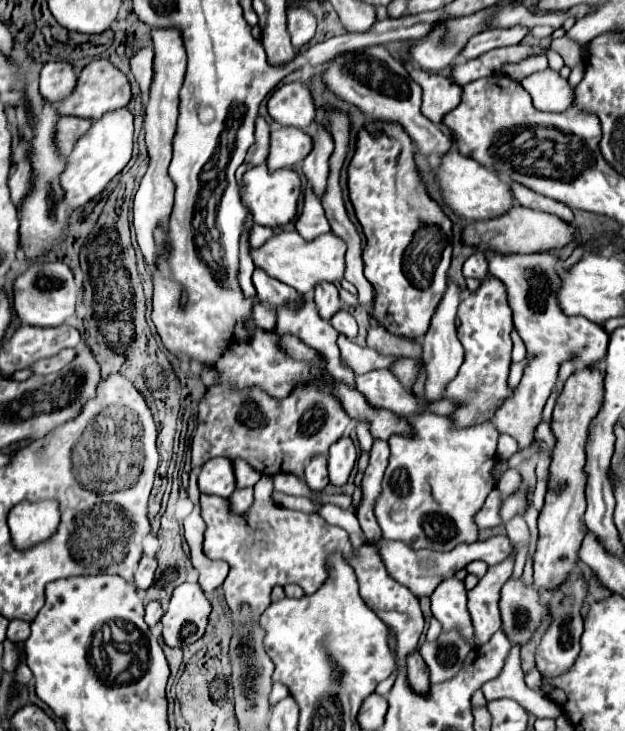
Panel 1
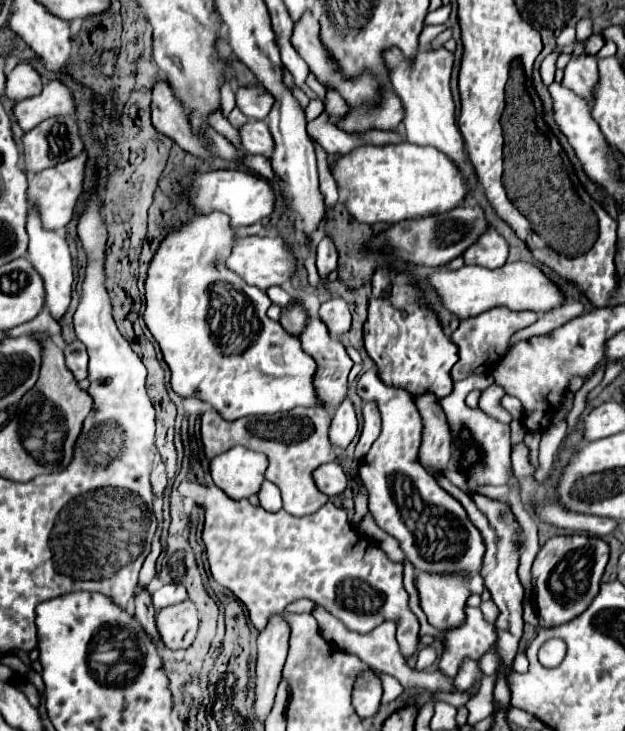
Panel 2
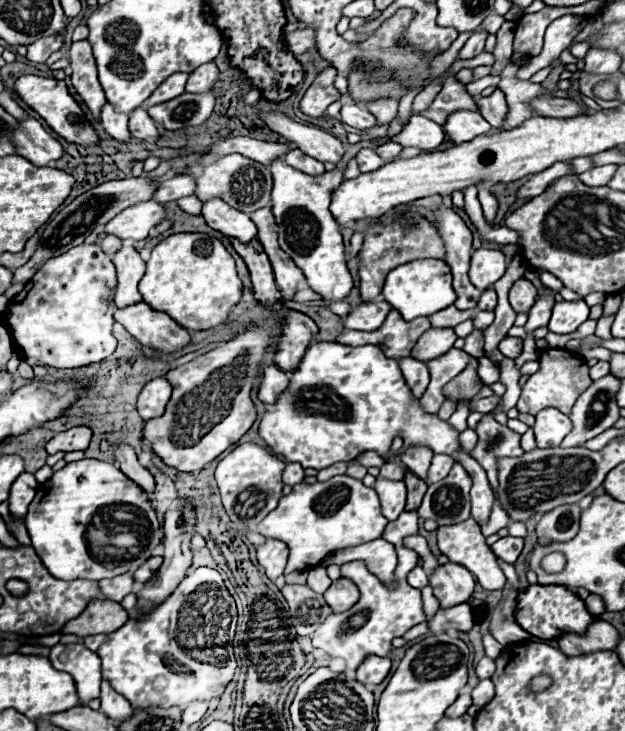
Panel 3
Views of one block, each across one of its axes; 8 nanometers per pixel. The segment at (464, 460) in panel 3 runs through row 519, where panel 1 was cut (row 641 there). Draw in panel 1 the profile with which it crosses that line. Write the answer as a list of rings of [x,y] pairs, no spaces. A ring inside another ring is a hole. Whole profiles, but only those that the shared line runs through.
[[[514,556],[504,562],[490,566],[488,572],[480,578],[480,582],[468,592],[468,612],[474,626],[474,646],[486,644],[492,634],[500,628],[500,612],[498,598],[502,584],[512,576]]]

